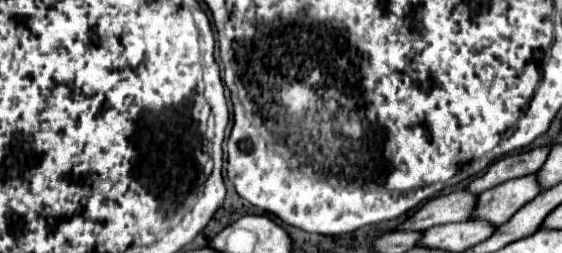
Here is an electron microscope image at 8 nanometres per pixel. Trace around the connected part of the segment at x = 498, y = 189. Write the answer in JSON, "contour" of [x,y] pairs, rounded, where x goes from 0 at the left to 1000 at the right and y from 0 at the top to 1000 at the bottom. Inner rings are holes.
{"contour":[[[956,688],[902,711],[852,767],[849,838],[842,846],[842,862],[856,854],[874,885],[895,885],[956,767],[963,767],[963,727],[956,727]]]}

